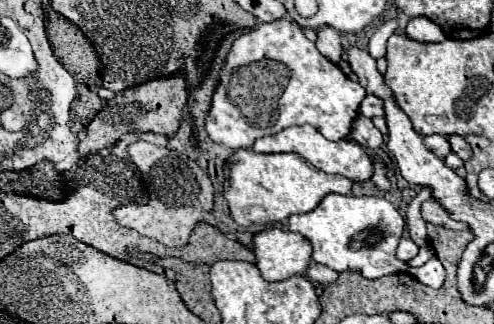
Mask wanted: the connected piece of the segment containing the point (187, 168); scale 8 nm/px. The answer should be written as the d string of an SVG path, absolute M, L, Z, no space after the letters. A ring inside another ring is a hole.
M137 140L129 148L131 160L143 172L143 180L149 188L149 204L129 204L117 208L113 214L121 226L137 230L141 236L159 240L165 246L177 248L189 242L189 236L203 220L203 212L213 208L213 184L197 162L189 160L185 154L155 146L145 140Z

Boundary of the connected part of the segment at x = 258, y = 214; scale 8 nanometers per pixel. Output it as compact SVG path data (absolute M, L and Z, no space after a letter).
M235 150L229 158L231 172L225 186L225 198L229 202L229 210L233 220L239 226L249 224L273 224L287 220L293 214L305 214L317 208L317 204L331 192L349 194L351 180L337 174L327 174L313 164L309 164L303 156L297 154L255 154L253 150Z

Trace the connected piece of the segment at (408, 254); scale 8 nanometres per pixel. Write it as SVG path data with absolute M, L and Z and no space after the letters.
M403 238L397 248L397 258L403 262L409 262L411 258L417 256L417 252L419 252L419 246L411 238Z

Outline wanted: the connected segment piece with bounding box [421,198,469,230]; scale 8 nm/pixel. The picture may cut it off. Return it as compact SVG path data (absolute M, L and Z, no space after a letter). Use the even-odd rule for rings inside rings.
M427 200L421 206L421 216L425 222L443 226L443 228L453 228L453 230L467 230L469 226L465 222L455 222L449 212L445 212L445 208L441 208L441 204L437 204L437 200Z

